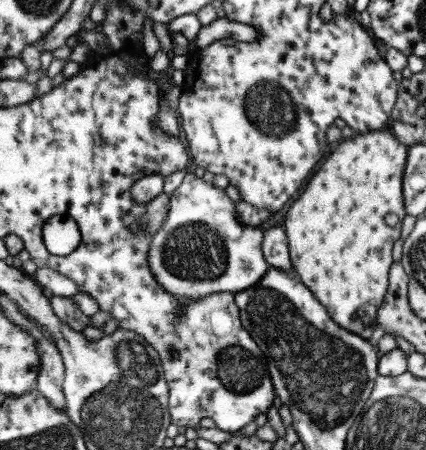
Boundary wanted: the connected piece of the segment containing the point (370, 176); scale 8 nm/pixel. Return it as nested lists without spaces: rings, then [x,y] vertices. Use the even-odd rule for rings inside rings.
[[[386,127],[343,138],[315,171],[311,181],[307,181],[303,193],[291,203],[283,219],[289,259],[299,281],[325,308],[333,324],[367,341],[377,335],[376,311],[385,295],[388,272],[393,263],[391,245],[399,237],[399,227],[404,219],[401,182],[406,153],[407,146],[397,141]],[[387,215],[395,215],[401,221],[389,227],[385,225]]]

